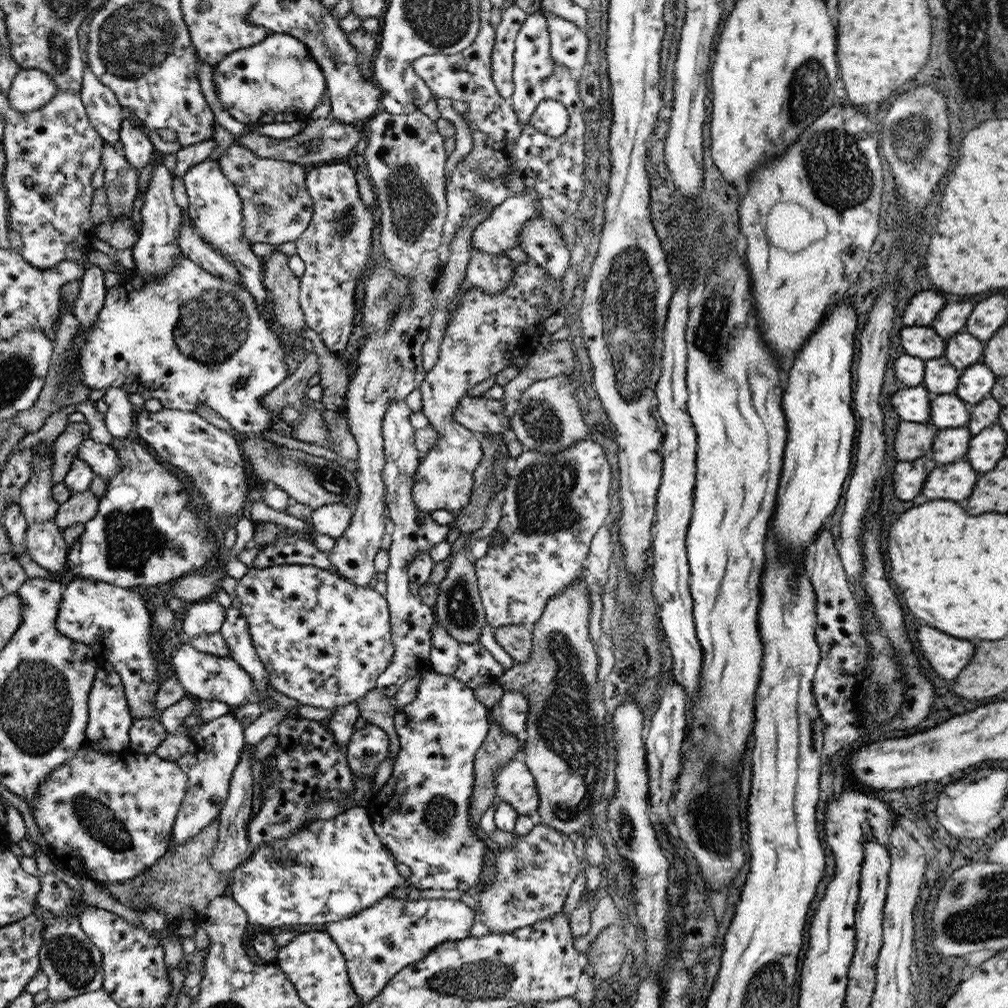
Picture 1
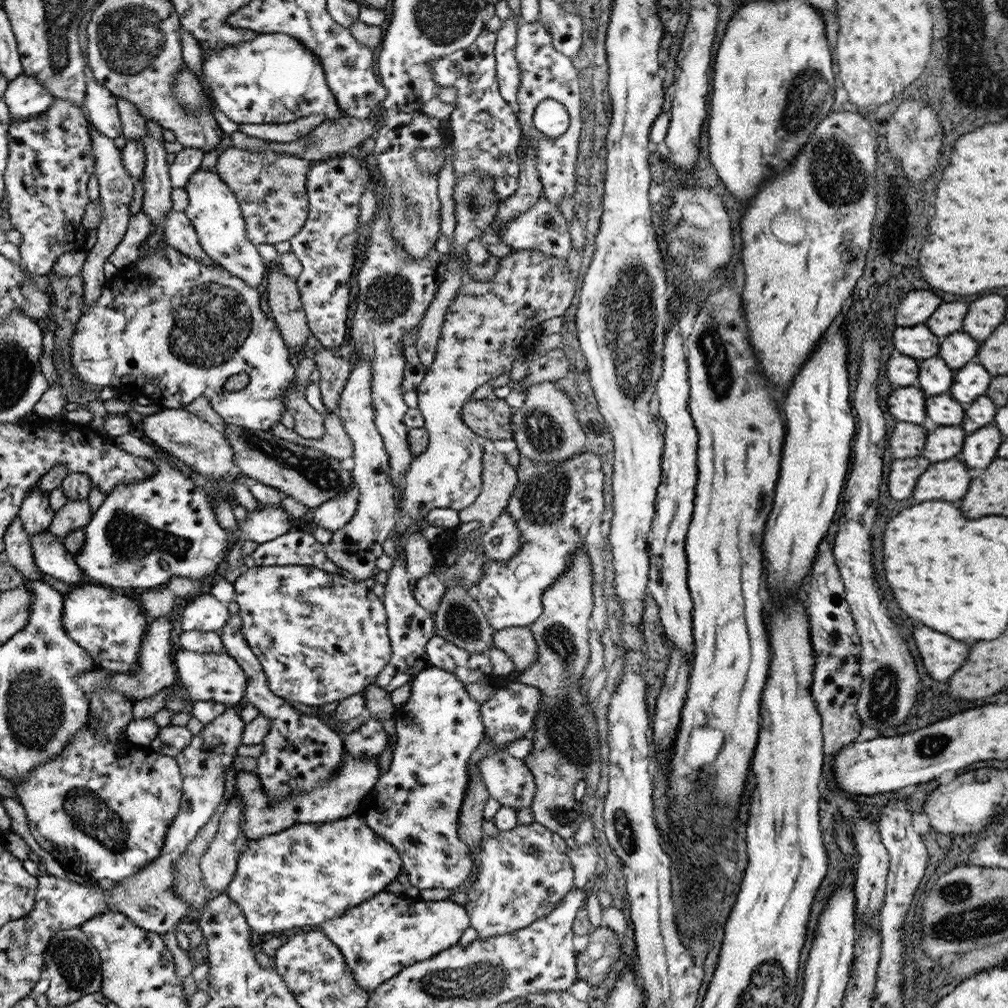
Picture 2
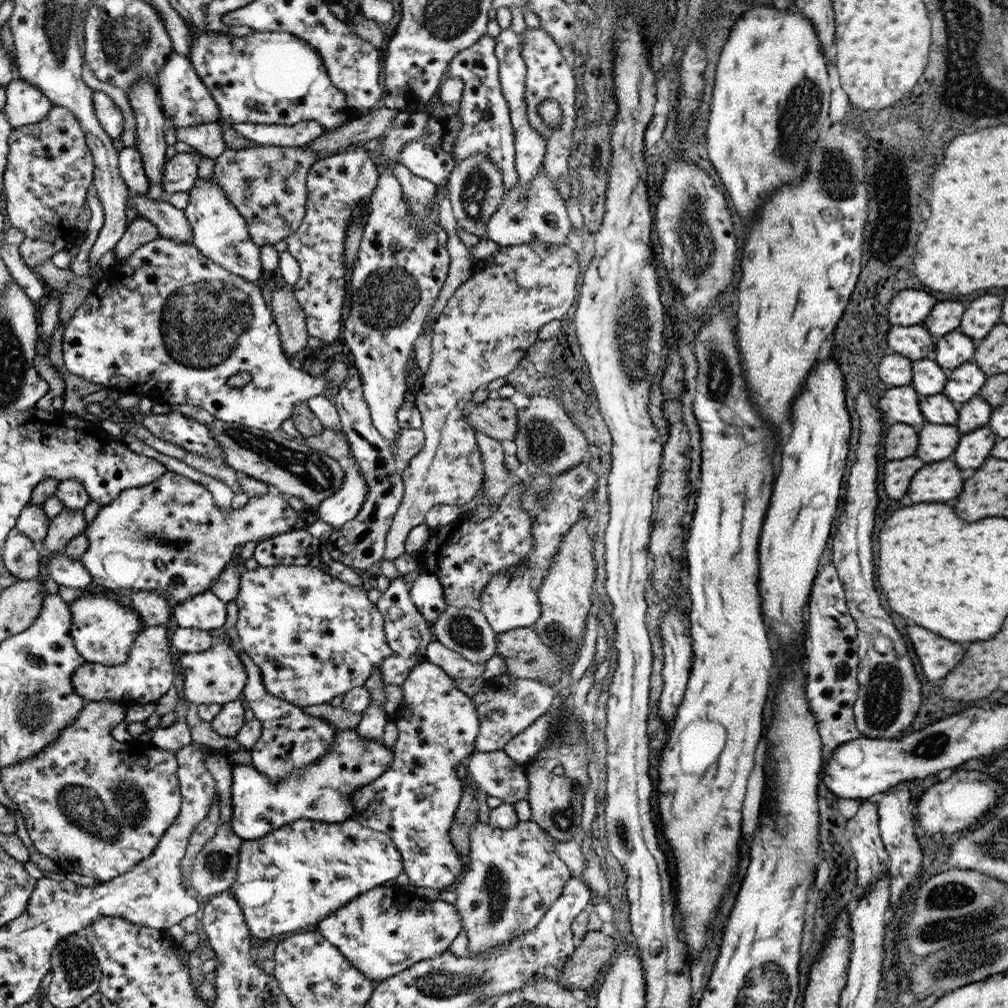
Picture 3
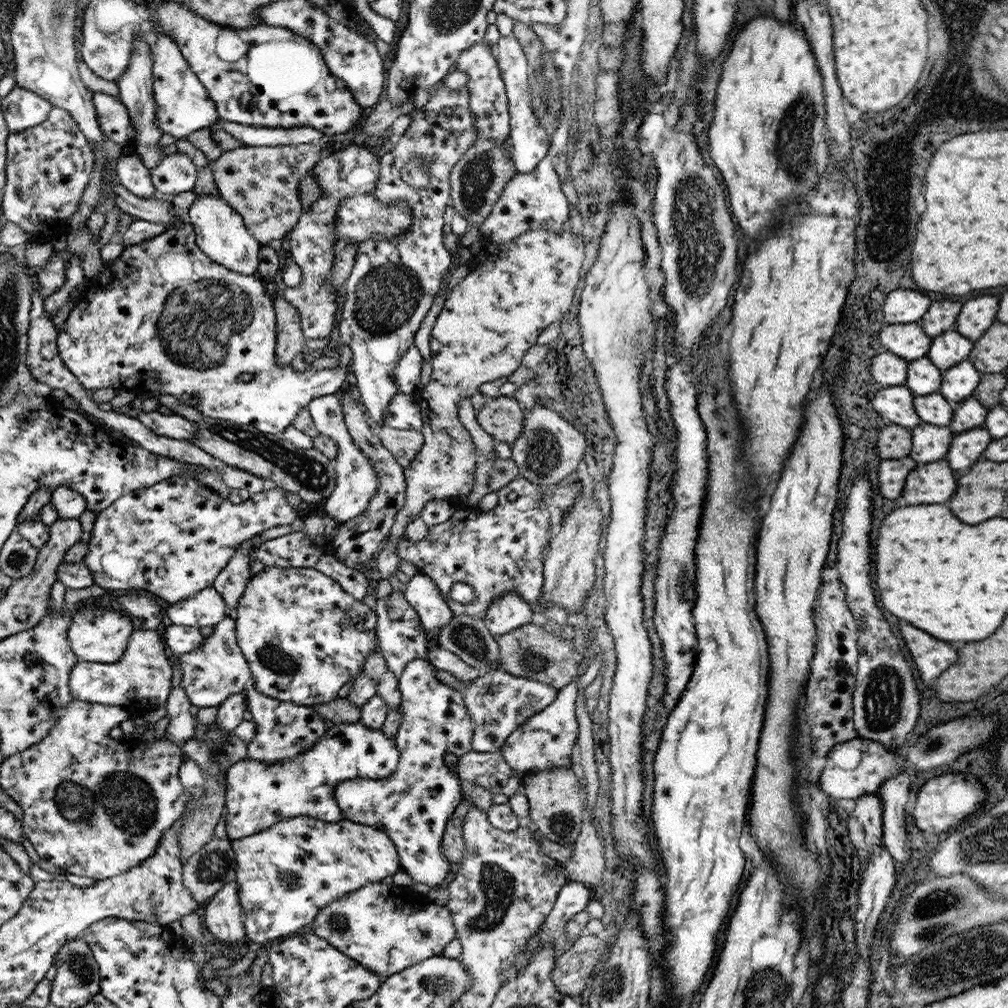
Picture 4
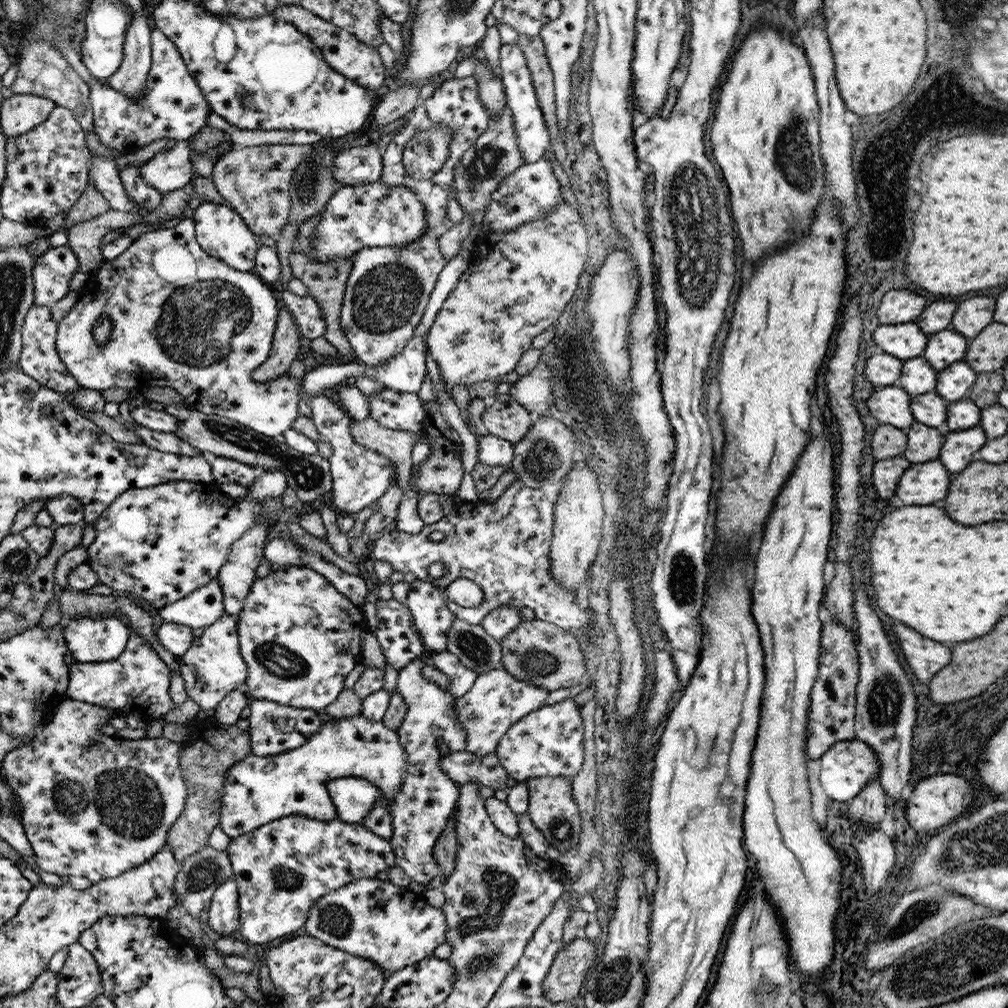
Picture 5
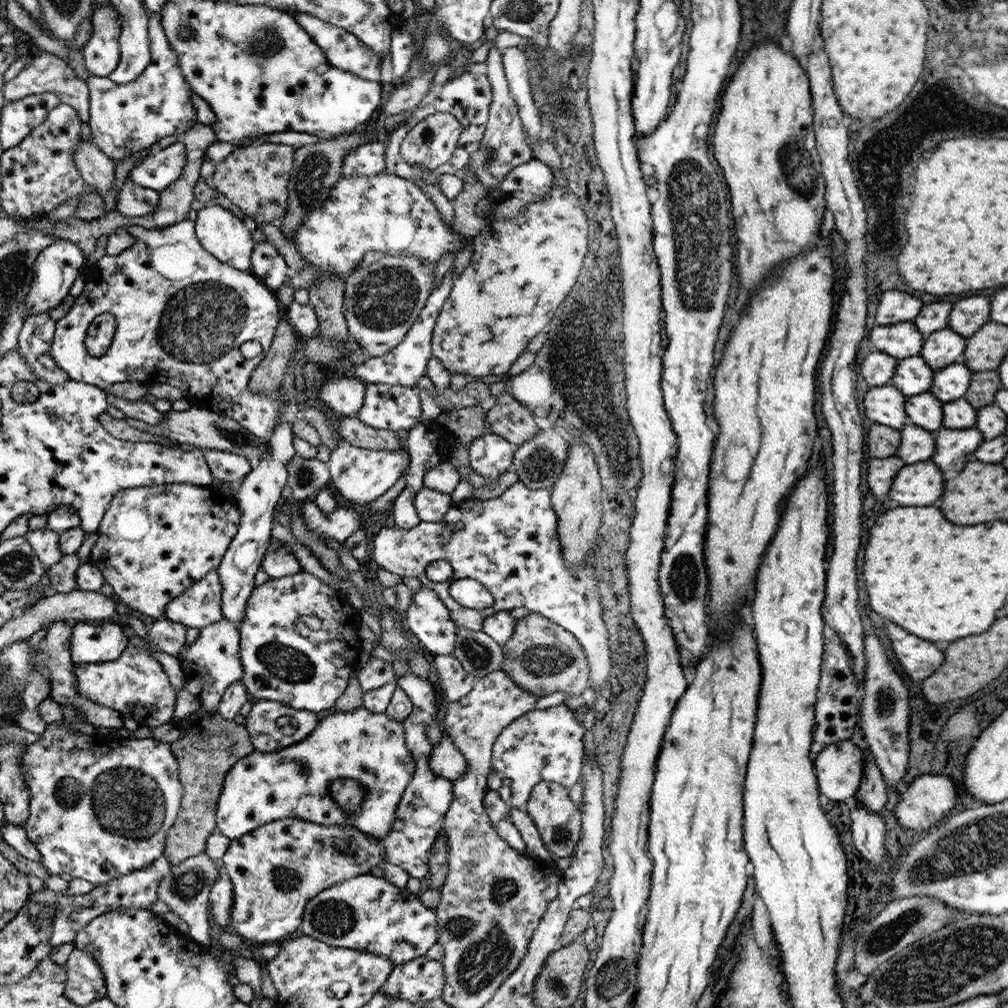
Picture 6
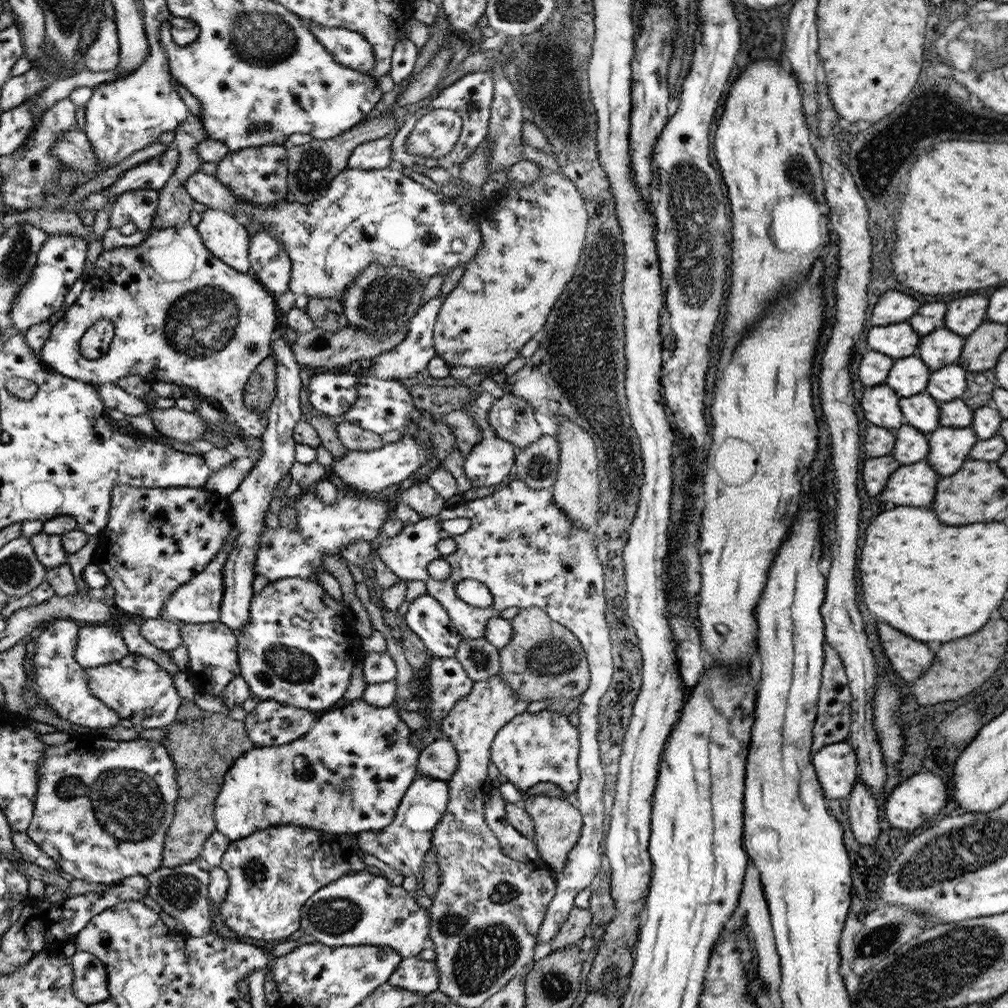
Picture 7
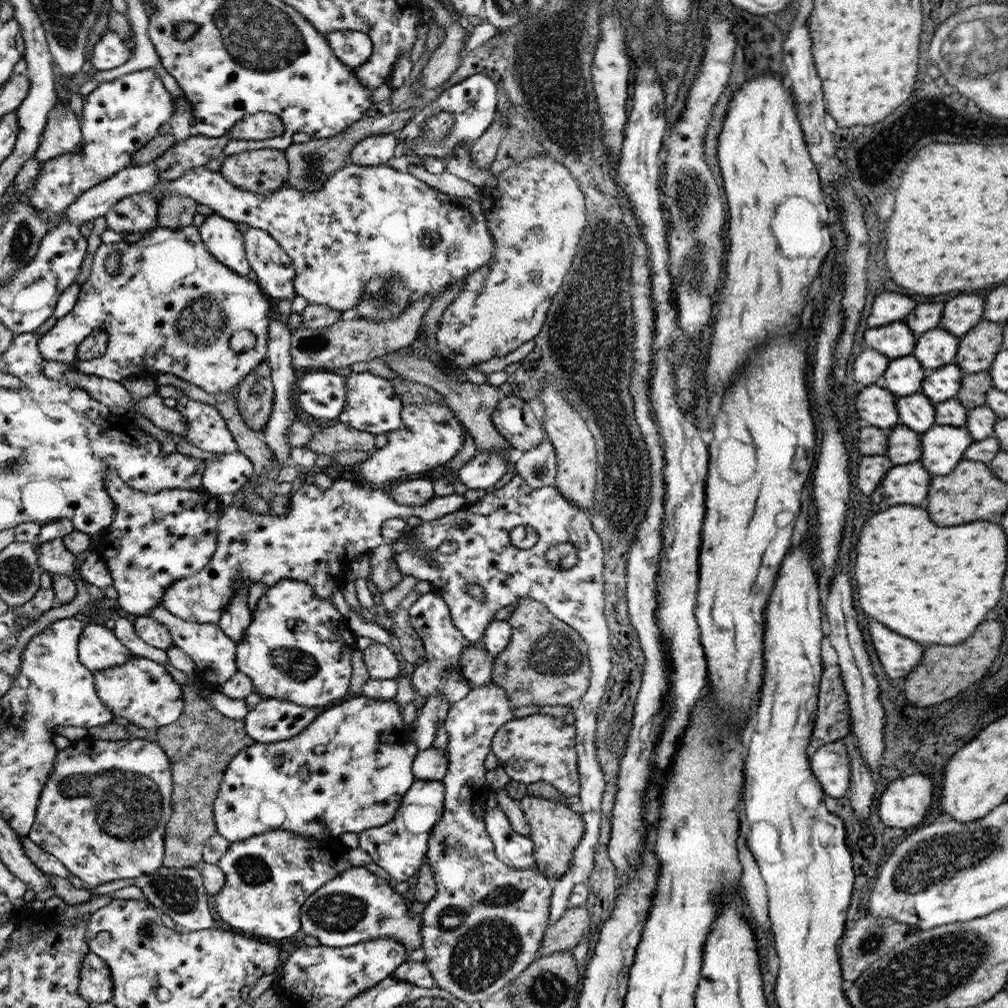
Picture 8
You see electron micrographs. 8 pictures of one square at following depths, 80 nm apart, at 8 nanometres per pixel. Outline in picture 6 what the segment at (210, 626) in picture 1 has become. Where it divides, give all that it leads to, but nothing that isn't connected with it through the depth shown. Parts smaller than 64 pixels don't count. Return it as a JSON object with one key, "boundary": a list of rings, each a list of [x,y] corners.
{"boundary":[[[217,568],[171,601],[164,617],[190,628],[204,628],[221,617],[221,581]]]}

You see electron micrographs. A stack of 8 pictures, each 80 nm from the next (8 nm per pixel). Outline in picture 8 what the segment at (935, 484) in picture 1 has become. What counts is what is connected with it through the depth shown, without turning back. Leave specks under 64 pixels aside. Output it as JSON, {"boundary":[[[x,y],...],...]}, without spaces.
{"boundary":[[[918,461],[895,465],[874,489],[872,500],[876,504],[886,506],[898,506],[898,504],[920,506],[926,500],[931,477]]]}

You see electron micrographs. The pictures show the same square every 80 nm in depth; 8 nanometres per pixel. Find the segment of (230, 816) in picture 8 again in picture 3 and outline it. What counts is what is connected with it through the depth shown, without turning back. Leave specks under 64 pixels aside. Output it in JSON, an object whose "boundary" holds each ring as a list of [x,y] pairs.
{"boundary":[[[337,730],[334,745],[317,762],[293,770],[283,780],[269,780],[253,765],[234,765],[232,769],[233,831],[242,840],[254,840],[296,820],[341,823],[351,818],[351,794],[365,784],[375,782],[392,766],[393,749],[378,739],[362,739],[357,730]]]}

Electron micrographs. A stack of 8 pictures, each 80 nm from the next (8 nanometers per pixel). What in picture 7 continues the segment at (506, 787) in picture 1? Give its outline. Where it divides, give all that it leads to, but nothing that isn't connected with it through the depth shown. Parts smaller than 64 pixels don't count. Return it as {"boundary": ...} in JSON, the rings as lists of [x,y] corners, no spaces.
{"boundary":[[[442,736],[421,750],[417,772],[446,782],[456,772],[458,764],[456,754],[457,750],[451,745],[450,739]]]}

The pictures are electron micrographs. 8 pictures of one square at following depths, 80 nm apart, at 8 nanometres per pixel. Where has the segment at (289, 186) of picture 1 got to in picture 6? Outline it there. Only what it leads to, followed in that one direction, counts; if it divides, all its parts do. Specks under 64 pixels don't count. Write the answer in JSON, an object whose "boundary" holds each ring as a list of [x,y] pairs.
{"boundary":[[[264,143],[240,146],[222,162],[215,165],[213,176],[209,179],[214,187],[228,200],[231,200],[246,214],[254,224],[279,225],[288,211],[289,174],[297,153],[290,145]]]}

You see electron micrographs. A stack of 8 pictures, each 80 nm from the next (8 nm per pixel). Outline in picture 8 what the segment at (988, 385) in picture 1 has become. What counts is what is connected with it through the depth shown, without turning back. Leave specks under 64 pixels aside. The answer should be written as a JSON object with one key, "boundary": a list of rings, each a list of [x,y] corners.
{"boundary":[[[954,362],[926,372],[921,393],[933,403],[941,403],[957,396],[964,372]]]}

